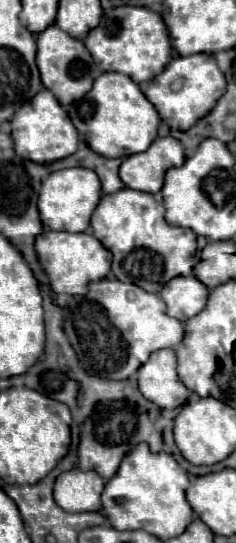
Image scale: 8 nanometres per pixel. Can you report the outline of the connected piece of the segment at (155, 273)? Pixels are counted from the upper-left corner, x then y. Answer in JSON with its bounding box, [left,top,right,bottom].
[92,187,196,293]

